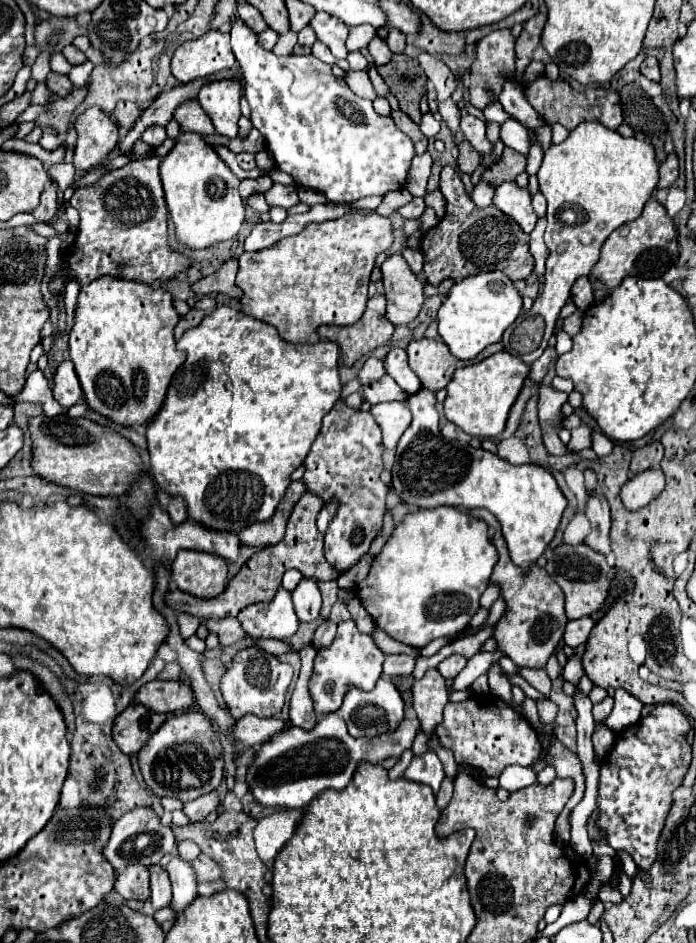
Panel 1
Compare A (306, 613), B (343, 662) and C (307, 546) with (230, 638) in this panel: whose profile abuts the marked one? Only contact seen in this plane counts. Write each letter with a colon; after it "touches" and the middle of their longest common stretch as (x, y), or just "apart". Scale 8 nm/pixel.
A: apart
B: apart
C: touches (220, 618)

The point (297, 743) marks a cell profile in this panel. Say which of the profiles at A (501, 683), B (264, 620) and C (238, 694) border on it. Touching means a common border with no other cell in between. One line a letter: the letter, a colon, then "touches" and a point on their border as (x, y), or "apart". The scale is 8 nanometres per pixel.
A: apart
B: apart
C: apart

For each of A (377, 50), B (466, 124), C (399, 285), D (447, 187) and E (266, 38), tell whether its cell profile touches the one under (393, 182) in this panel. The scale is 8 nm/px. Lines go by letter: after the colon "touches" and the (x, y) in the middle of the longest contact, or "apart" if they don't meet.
A: apart
B: apart
C: apart
D: apart
E: touches (260, 44)

